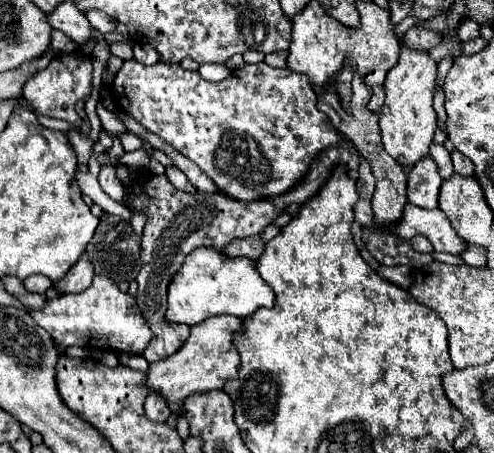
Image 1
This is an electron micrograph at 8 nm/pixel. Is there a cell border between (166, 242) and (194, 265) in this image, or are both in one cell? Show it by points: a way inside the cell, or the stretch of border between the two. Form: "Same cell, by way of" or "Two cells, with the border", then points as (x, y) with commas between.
Two cells, with the border (166, 312), (167, 287), (169, 287), (171, 277), (177, 273), (180, 266), (185, 262), (185, 257), (188, 257), (189, 253), (198, 248), (221, 250)

